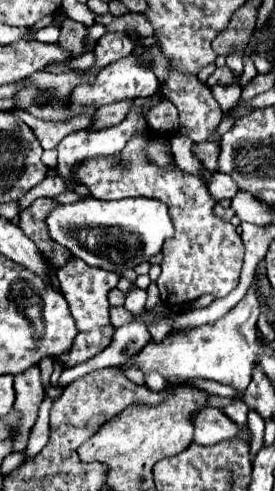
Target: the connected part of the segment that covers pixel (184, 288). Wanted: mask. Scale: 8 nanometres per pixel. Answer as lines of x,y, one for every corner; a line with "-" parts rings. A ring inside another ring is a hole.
147,130
143,134
135,134
119,154
91,156
91,158
81,160
81,164
75,170
75,182
87,186
89,194
97,200
121,200
121,198
145,196
145,198
155,198
155,200
167,204
169,214
171,214
171,222
175,226
175,234
171,238
167,238
167,242
163,244
163,250
161,250
163,262
161,262
161,276
157,280
157,286
159,286
163,304
167,304
167,306
183,304
189,300
197,300
203,294
213,294
215,298
223,298
239,284
239,272
241,272
243,252
245,252
243,242
241,242
241,238
231,222
225,222
213,214
213,206
217,202
213,200
213,196
207,190
207,184
199,176
193,176
193,174
183,172
179,168
163,170
147,158
145,148
147,148
151,138
153,138
153,134
151,134
151,130

